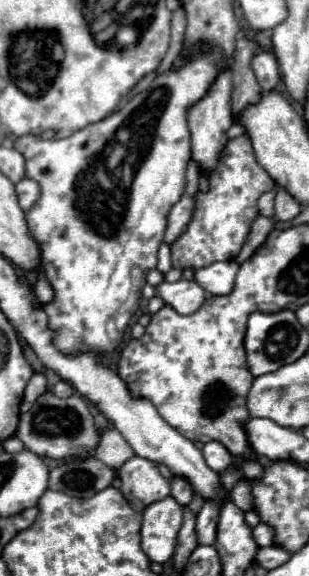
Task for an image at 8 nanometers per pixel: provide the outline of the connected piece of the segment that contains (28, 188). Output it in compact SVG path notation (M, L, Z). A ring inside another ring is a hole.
M23 178L17 186L17 196L19 196L19 206L27 212L27 208L31 208L31 204L35 204L35 200L39 200L39 184L35 184L35 180L31 178Z

